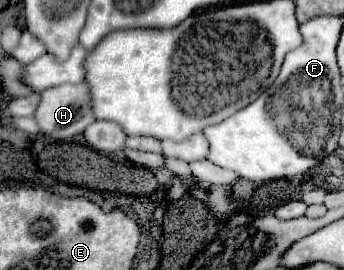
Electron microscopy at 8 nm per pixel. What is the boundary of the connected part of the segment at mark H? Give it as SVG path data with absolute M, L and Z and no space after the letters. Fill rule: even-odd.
M86 82L62 84L54 90L42 92L42 102L36 110L36 122L50 138L70 140L72 136L82 134L94 120L90 86Z

